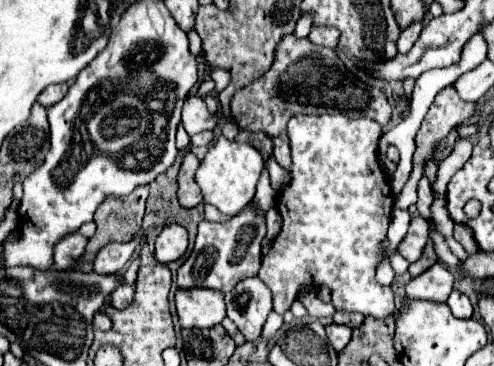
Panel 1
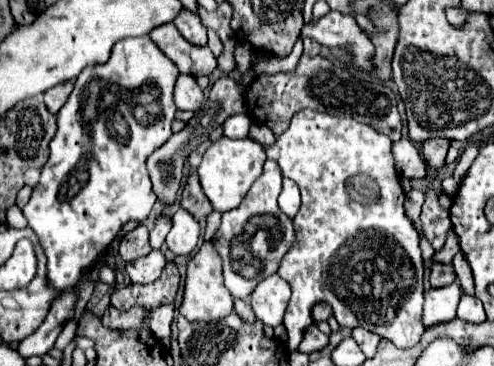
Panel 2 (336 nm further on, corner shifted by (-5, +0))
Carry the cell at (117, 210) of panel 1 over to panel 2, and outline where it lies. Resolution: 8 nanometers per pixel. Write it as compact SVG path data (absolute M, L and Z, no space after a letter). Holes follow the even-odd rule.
M139 225L135 231L131 231L129 237L121 241L121 247L119 247L119 255L127 263L139 257L145 257L149 253L151 253L151 245L149 245L149 231L145 225Z

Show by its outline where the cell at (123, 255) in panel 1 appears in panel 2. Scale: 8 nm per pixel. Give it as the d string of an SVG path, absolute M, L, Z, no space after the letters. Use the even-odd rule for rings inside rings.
M155 249L147 257L141 257L135 263L129 263L125 267L125 271L127 271L131 283L151 283L161 275L165 265L167 265L165 255L161 253L161 249Z

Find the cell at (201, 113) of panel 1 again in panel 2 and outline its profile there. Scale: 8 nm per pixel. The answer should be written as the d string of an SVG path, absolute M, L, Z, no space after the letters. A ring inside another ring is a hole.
M179 75L177 83L175 83L175 105L177 109L189 109L189 111L197 111L203 103L203 91L197 85L195 77L189 75Z

